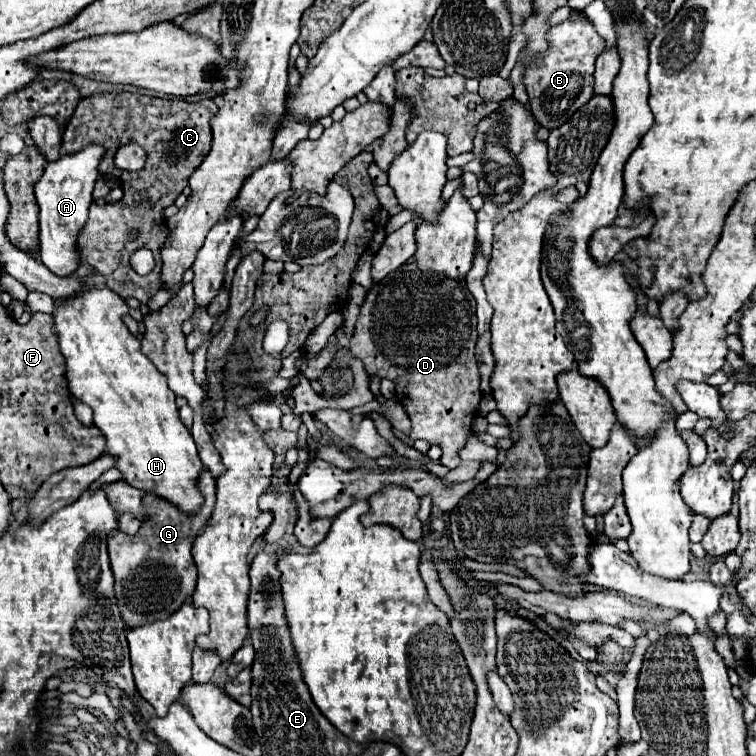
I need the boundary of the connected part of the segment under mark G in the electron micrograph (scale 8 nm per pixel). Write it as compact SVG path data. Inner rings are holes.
M209 470L201 472L197 484L205 496L205 504L201 506L199 514L187 516L163 498L145 494L145 520L141 522L143 526L139 532L129 536L113 530L113 534L107 538L109 562L115 578L115 598L127 628L137 628L157 618L169 618L169 614L177 612L181 604L189 602L193 596L193 586L197 584L197 566L191 558L191 546L215 506L215 480Z

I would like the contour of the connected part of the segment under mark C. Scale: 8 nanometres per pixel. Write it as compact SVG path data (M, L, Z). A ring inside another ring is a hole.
M129 92L93 94L79 102L75 116L63 130L63 154L75 154L75 150L83 150L85 144L101 144L105 154L101 158L99 172L103 176L117 178L121 184L121 202L91 206L87 226L79 238L81 258L103 274L107 278L107 286L121 298L133 296L141 304L147 304L149 296L161 288L161 246L169 236L163 208L175 202L175 198L187 186L189 176L209 154L209 120L215 116L215 112L217 104L209 98L190 103L149 96L129 98ZM151 104L157 104L157 108ZM125 142L135 142L147 152L147 162L139 172L125 172L113 164L117 148ZM139 248L149 248L155 256L155 268L147 276L139 276L129 264L129 256Z

